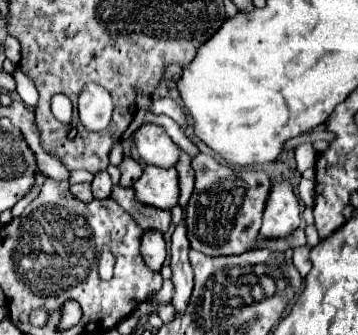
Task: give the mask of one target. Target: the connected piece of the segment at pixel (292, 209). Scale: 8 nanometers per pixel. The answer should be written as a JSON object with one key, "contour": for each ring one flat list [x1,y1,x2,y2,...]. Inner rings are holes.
{"contour":[[289,181,273,183,263,211,261,235,265,237,287,237,301,223,299,199]]}

